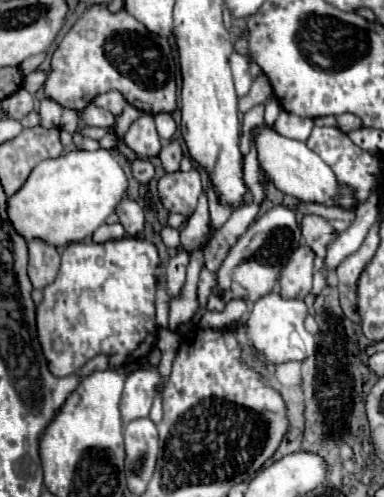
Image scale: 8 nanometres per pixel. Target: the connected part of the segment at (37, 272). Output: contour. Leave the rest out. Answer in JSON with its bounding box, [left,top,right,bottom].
[28,240,60,290]

